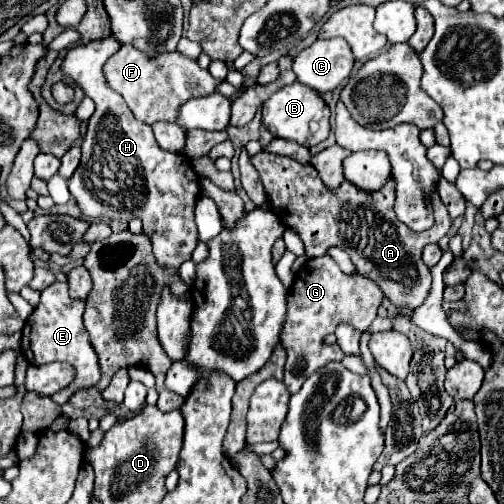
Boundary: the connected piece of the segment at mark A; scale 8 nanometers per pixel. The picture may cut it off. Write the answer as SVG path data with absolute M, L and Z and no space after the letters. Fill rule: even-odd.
M270 152L256 154L252 164L264 184L270 210L282 220L284 226L296 230L306 246L308 258L324 256L332 246L338 246L350 256L356 270L376 282L384 296L398 308L414 310L426 300L432 276L428 266L422 262L422 248L444 238L452 224L448 210L436 192L432 192L429 198L436 224L428 232L412 232L410 228L402 226L394 214L394 178L388 178L378 192L364 192L348 180L330 190L324 186L312 164L300 164L294 158L276 156Z

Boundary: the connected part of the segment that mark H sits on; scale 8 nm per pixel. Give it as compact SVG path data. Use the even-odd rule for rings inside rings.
M108 38L108 40L98 40L92 44L78 44L64 58L62 70L66 72L66 76L72 78L76 84L80 84L86 96L90 96L96 102L96 112L88 122L88 132L82 142L82 160L76 172L72 174L72 178L68 180L68 188L70 188L70 194L78 200L84 216L118 218L118 220L130 220L132 216L140 218L144 222L144 232L152 240L154 256L158 264L178 268L184 260L192 256L192 250L196 248L196 242L198 242L198 230L194 224L194 206L200 194L198 176L186 156L170 154L162 150L156 144L152 128L148 124L138 122L128 110L128 106L124 104L124 98L112 92L108 84L104 84L102 66L112 54L118 52L118 48L120 48L120 42L114 38Z

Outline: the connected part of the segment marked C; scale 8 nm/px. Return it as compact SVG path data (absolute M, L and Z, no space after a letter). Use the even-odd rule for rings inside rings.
M330 38L316 40L304 48L292 62L296 80L318 90L320 94L332 92L352 72L354 56L346 40Z

